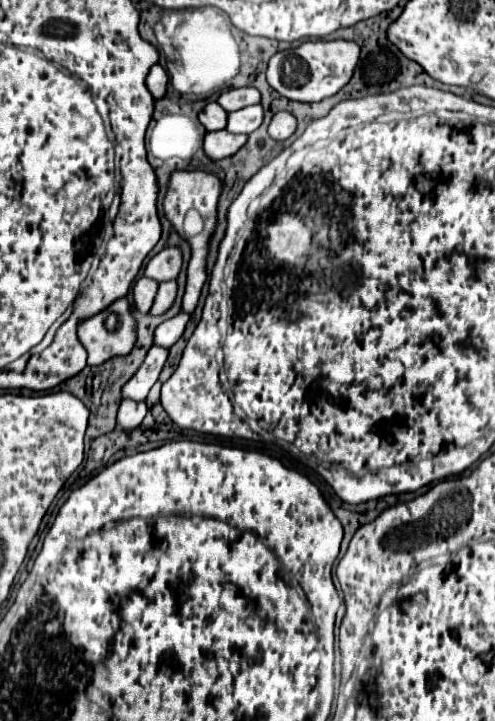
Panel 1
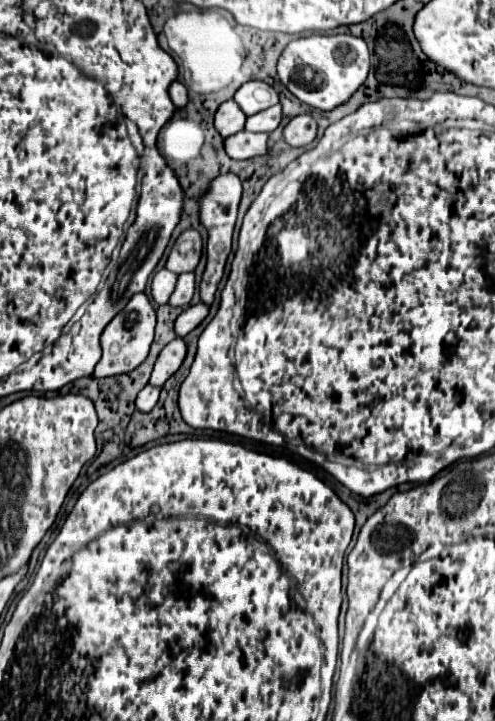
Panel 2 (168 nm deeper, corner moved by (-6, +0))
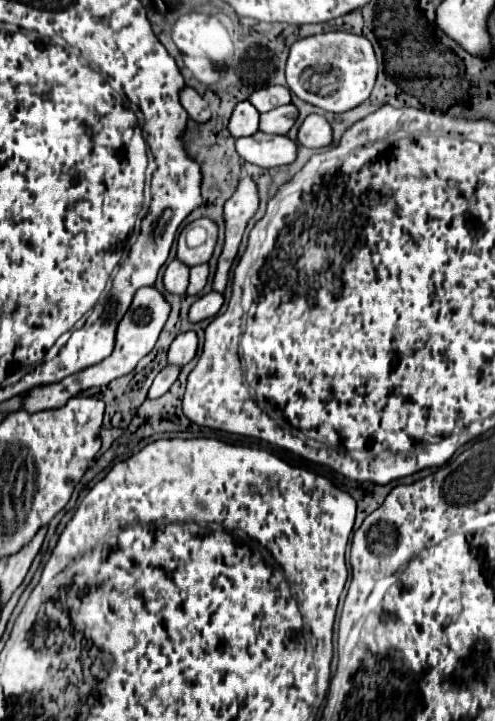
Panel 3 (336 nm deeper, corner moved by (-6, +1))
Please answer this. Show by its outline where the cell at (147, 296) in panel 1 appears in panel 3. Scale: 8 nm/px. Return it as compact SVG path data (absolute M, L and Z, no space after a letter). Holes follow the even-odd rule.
M173 260L167 270L165 270L165 276L163 276L163 282L165 282L165 288L173 294L185 294L187 292L187 284L189 284L189 266L183 264L181 260Z

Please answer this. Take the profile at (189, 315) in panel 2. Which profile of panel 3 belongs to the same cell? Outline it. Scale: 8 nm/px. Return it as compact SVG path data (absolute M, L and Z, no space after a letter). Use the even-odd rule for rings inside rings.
M211 290L209 294L201 296L189 310L189 316L191 316L191 322L201 322L205 318L213 318L219 308L223 306L223 294L221 292L215 292Z

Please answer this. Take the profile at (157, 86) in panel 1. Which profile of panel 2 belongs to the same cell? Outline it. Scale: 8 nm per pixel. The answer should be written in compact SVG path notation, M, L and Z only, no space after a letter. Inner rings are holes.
M173 81L169 85L169 97L175 103L175 107L185 107L185 103L187 103L187 89L179 81Z

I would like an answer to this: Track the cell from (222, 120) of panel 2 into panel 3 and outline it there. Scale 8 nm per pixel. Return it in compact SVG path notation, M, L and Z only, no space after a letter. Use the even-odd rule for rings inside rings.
M239 102L229 120L229 132L235 138L253 136L259 130L259 112L251 102Z

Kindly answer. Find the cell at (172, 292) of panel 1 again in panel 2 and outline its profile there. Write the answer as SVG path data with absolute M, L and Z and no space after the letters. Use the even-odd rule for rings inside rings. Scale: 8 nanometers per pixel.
M183 273L177 279L177 285L169 299L169 305L171 307L187 307L193 293L195 293L195 277L193 277L193 273Z

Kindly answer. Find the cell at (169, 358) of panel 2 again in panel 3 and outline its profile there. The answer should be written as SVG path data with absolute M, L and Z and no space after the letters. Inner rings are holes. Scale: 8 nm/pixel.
M193 330L179 334L179 336L173 340L171 348L169 348L169 354L167 354L169 364L185 366L187 362L191 362L191 360L195 358L197 344L199 344L199 340L197 340L197 334L195 334Z

